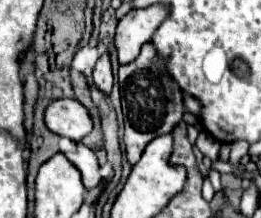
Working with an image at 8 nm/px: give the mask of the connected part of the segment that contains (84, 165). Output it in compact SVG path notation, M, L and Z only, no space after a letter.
M78 143L78 149L76 153L66 153L66 157L78 167L78 171L82 173L82 181L84 181L84 187L86 189L96 189L100 183L102 183L102 177L100 177L100 165L98 165L98 159L94 155L92 149L88 149L86 145Z

